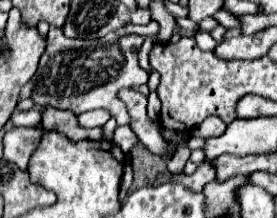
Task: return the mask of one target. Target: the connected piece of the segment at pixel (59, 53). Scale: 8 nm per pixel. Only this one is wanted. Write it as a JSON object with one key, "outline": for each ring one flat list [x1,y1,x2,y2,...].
{"outline":[[50,26,48,48,42,54,38,72,34,74,32,100,38,106,52,106,82,114,94,108,106,108,118,120,118,126,130,124,126,106,118,100,120,88,132,88,148,82,148,72,138,66,138,50,144,36,118,36,108,34,100,40,70,40,62,34,62,28]]}

